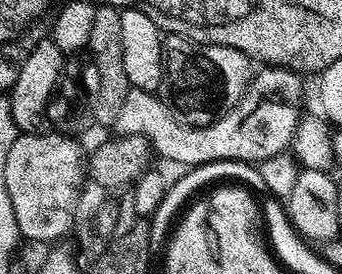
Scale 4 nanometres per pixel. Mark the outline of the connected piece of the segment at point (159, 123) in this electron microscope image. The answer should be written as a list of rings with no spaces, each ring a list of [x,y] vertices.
[[[261,67],[253,75],[240,101],[213,124],[201,128],[185,124],[159,95],[129,87],[114,128],[122,136],[145,136],[155,155],[157,152],[180,164],[211,166],[215,160],[240,160],[255,165],[285,151],[295,139],[296,128],[302,119],[300,103],[304,100],[304,84],[300,80],[303,80],[301,73],[291,68]]]

